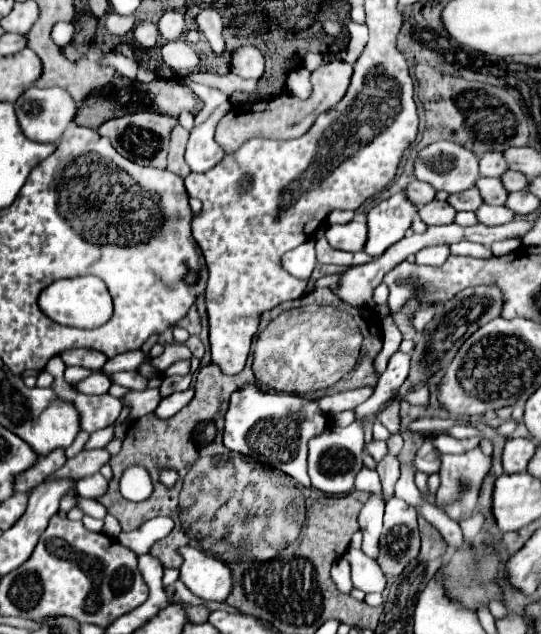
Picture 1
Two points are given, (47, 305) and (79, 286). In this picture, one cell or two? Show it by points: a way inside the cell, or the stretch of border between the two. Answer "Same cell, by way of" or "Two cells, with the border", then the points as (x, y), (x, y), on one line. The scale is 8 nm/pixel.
Same cell, by way of (54, 305)

